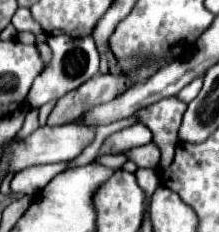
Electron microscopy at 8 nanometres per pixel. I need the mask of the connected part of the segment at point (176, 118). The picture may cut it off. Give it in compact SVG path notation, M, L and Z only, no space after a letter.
M165 98L153 104L153 108L145 108L137 112L141 122L153 132L153 142L161 150L159 168L167 168L169 162L173 160L173 150L175 144L179 142L177 130L181 126L183 112L185 112L185 104L179 102L177 98Z

